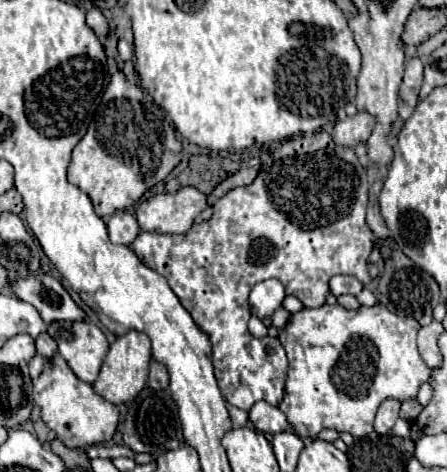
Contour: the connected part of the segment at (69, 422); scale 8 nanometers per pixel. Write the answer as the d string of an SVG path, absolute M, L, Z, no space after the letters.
M53 356L51 364L45 364L41 376L33 380L33 398L41 408L41 416L51 430L57 432L57 438L69 448L85 448L99 442L109 442L119 424L119 410L111 402L95 396L91 384L81 382L67 362L61 356Z

